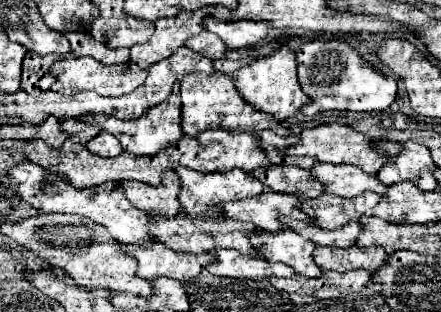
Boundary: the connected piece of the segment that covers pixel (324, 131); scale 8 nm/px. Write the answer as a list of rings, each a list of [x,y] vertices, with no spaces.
[[[321,124],[315,128],[305,128],[301,130],[299,142],[289,146],[285,150],[285,154],[291,156],[313,156],[317,162],[329,162],[329,164],[351,164],[361,168],[365,174],[377,174],[379,168],[383,166],[383,162],[387,162],[387,158],[393,158],[399,152],[399,144],[395,142],[375,142],[375,146],[383,148],[385,154],[373,152],[371,150],[371,142],[367,140],[365,134],[353,130],[351,126],[343,126],[343,124]]]

